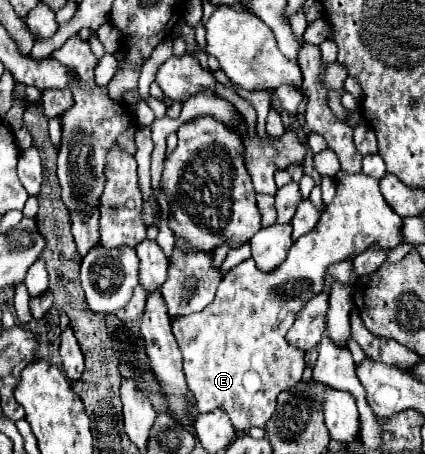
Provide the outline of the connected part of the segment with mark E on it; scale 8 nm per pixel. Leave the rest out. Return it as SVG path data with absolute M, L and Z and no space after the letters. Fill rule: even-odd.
M336 174L336 196L334 200L322 210L322 218L318 226L302 236L288 252L288 258L274 270L274 272L260 272L254 260L246 260L232 268L218 286L214 302L204 308L204 312L180 316L180 320L172 322L172 332L184 356L184 376L188 388L196 396L198 410L212 412L216 408L224 410L234 428L248 432L248 428L264 424L272 418L276 410L276 398L280 392L296 386L304 372L304 354L298 348L292 348L286 342L286 332L294 324L298 310L316 294L322 292L322 274L330 264L352 260L354 256L366 252L368 248L382 248L392 250L402 242L402 218L388 208L382 192L378 188L378 180L372 180L364 174Z

